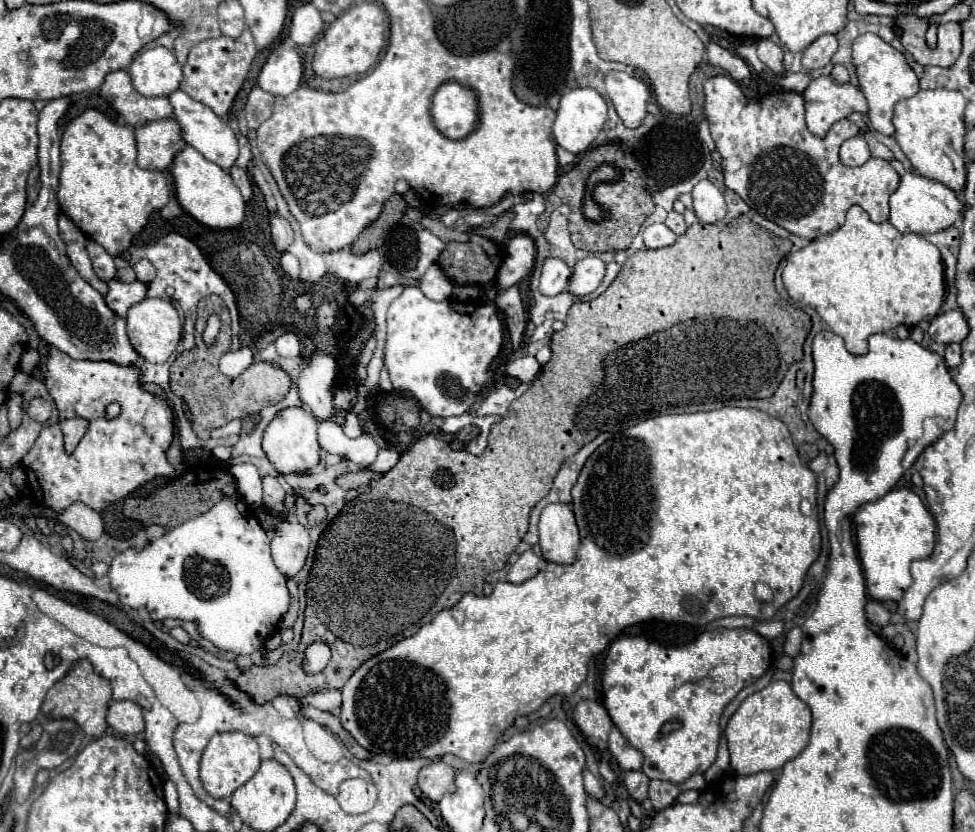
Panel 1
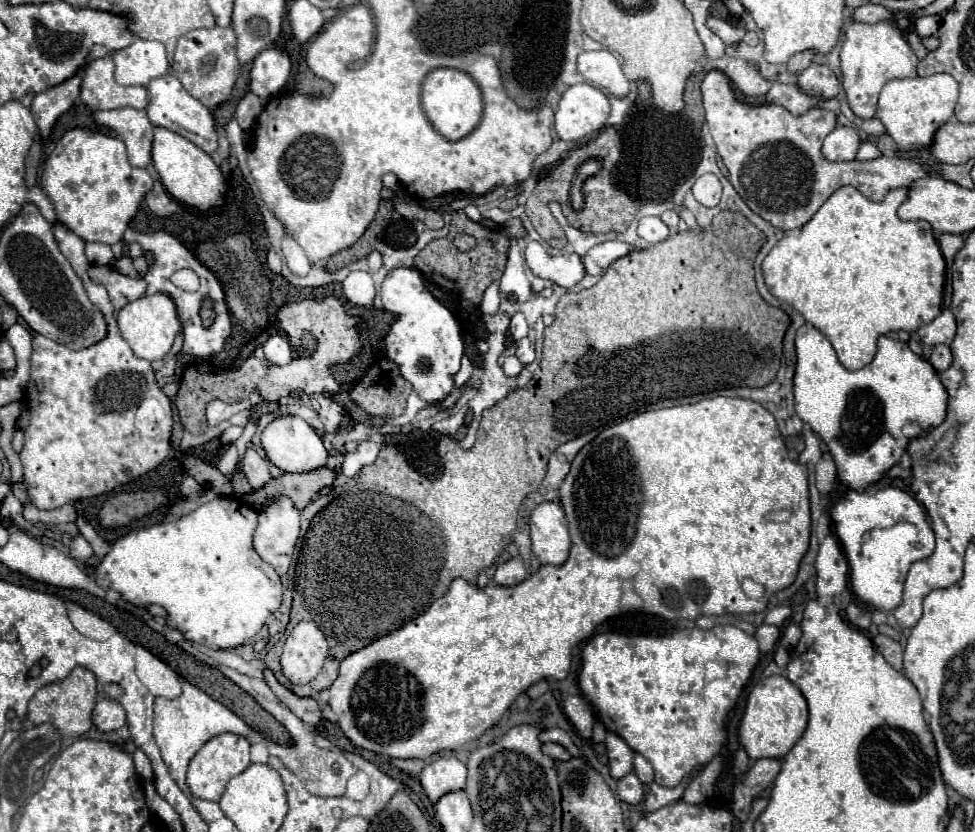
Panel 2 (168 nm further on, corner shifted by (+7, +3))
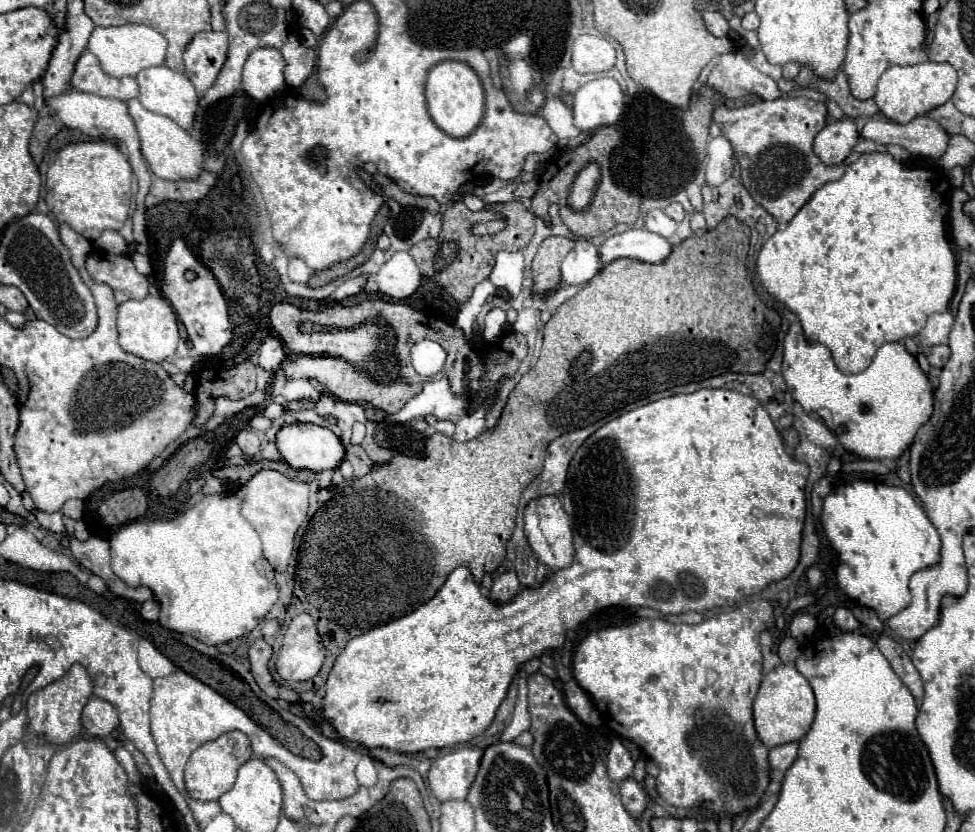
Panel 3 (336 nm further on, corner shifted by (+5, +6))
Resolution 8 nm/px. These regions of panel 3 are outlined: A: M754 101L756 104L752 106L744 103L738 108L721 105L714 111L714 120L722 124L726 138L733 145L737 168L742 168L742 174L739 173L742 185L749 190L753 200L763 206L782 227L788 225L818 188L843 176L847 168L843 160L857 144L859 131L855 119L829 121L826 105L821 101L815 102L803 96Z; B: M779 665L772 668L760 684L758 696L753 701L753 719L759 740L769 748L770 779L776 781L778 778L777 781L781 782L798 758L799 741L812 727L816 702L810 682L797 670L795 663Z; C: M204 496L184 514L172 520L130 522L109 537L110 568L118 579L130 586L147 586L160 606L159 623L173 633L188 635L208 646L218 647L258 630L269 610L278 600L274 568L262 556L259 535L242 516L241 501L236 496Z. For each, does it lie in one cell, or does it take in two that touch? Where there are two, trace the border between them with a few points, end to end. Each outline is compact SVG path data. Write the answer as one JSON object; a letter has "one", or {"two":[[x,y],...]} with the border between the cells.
{"A":{"two":[[828,120],[813,138],[813,153],[826,164],[842,163]]},"B":{"two":[[798,741],[788,741],[769,749]]},"C":"one"}

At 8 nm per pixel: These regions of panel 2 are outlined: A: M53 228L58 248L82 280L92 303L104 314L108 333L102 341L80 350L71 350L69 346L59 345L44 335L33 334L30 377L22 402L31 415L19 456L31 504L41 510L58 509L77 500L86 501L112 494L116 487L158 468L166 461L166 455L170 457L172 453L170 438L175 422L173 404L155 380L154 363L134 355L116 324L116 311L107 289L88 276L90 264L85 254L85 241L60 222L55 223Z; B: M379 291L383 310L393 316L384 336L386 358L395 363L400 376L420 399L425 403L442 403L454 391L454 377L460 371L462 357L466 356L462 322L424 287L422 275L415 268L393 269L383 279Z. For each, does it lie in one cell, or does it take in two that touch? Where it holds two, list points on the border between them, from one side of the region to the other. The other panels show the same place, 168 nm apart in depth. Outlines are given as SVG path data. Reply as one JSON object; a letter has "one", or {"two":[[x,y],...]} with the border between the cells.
{"A":"one","B":"one"}

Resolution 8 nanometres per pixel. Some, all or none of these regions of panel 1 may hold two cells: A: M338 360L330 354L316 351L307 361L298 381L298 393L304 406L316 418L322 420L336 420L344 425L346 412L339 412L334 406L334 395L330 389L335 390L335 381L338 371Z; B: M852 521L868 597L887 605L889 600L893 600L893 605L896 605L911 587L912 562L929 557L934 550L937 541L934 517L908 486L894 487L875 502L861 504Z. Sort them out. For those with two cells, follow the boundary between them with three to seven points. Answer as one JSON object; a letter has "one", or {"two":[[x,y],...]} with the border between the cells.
{"A":"one","B":"one"}

